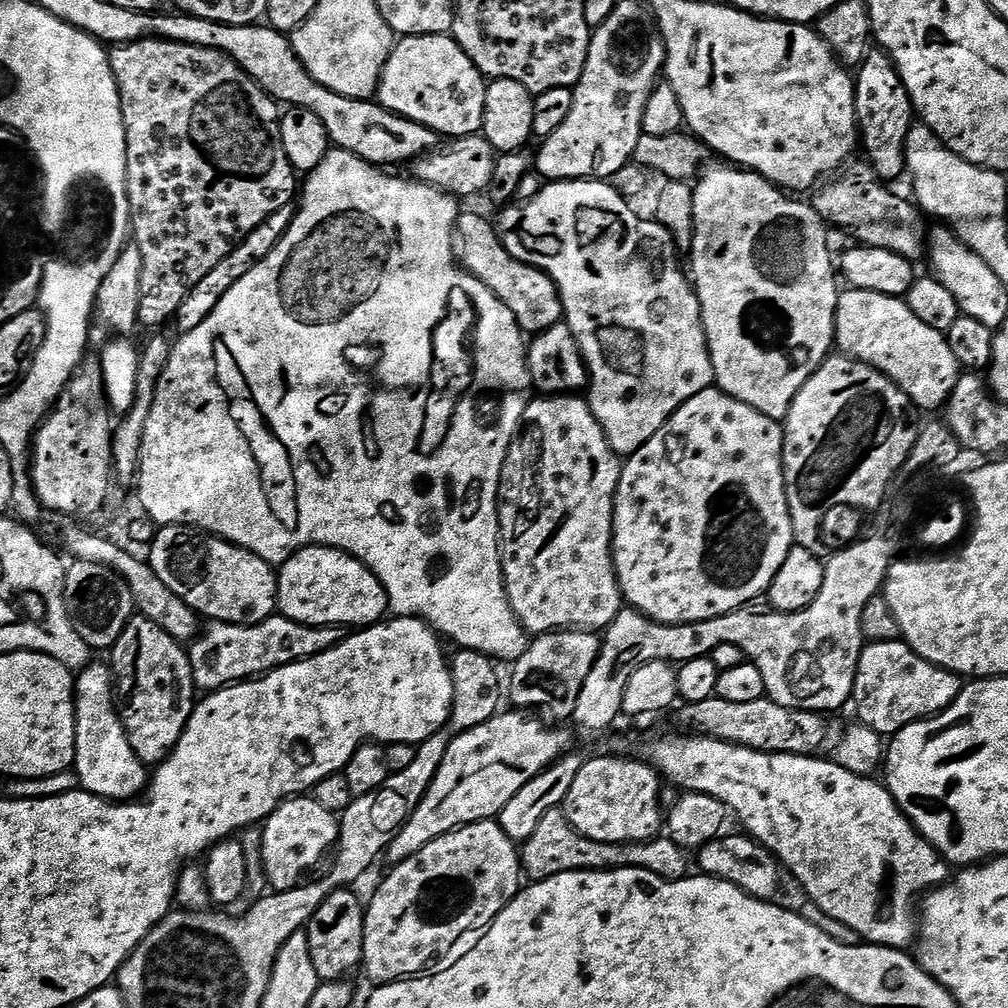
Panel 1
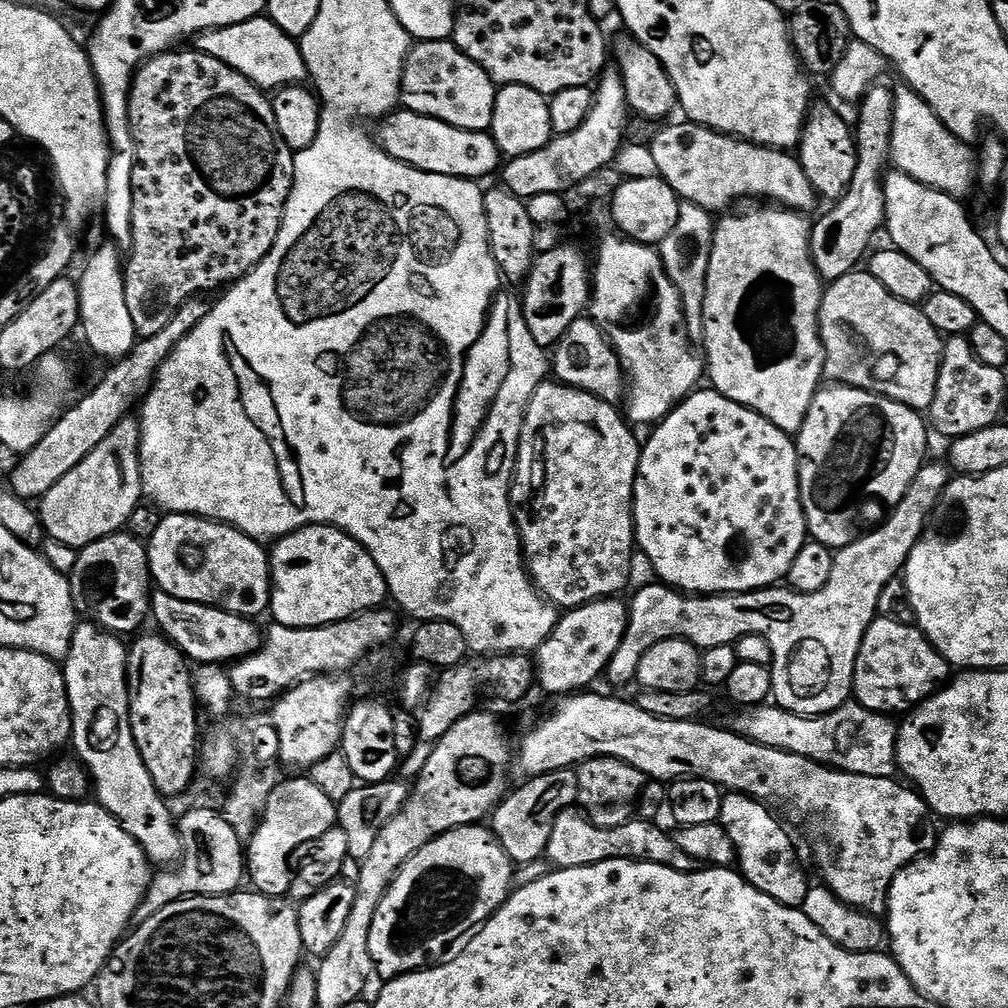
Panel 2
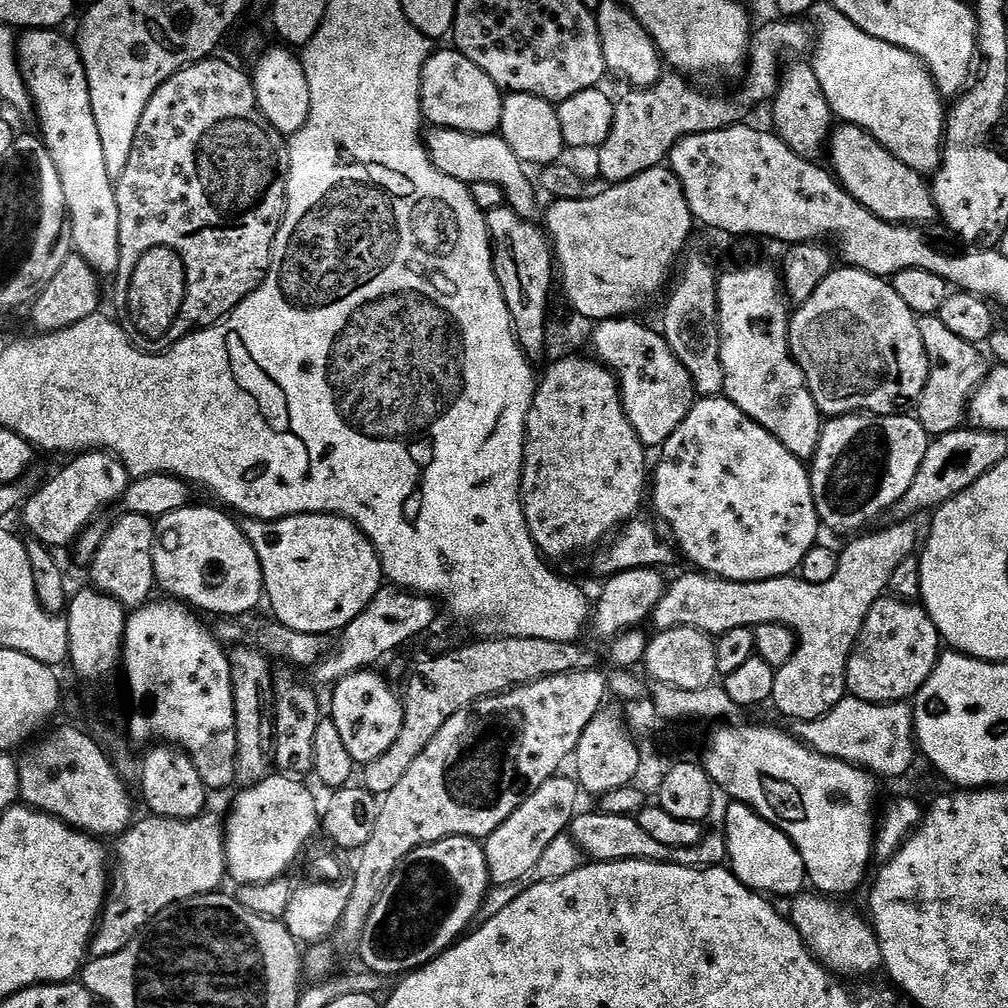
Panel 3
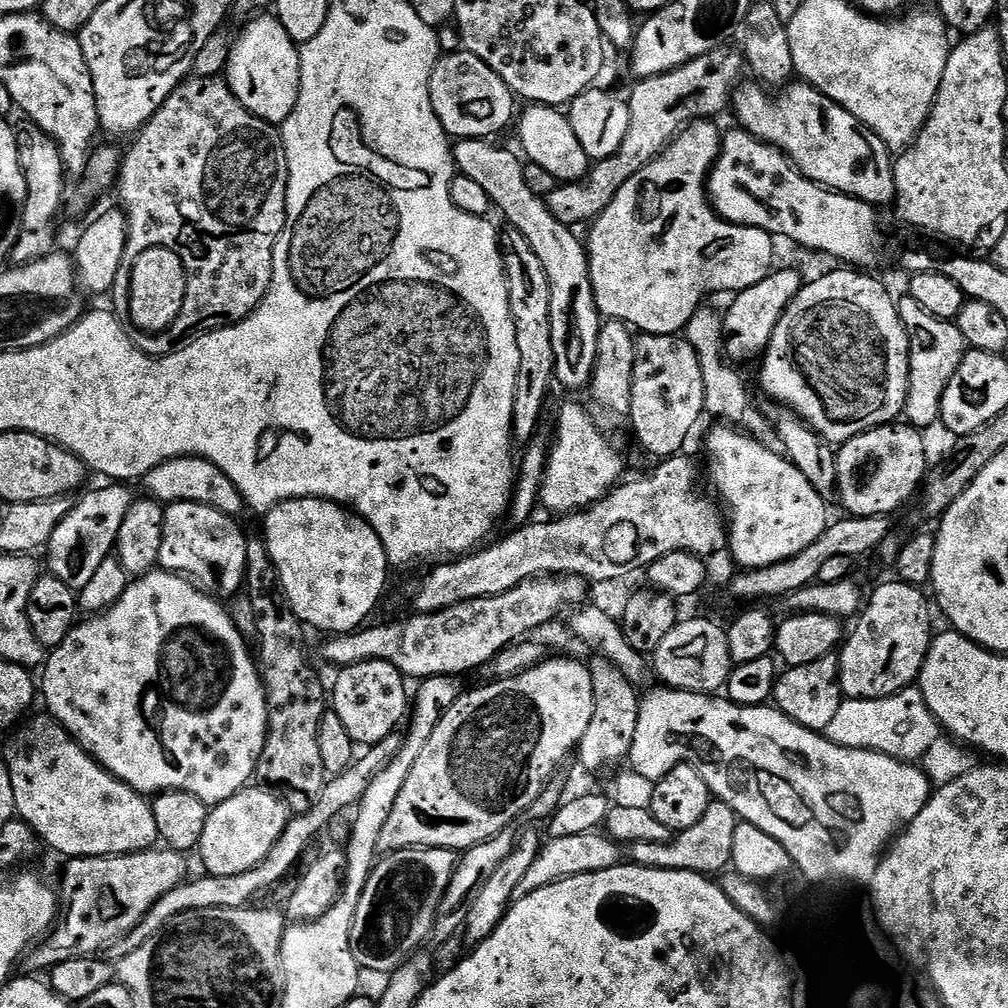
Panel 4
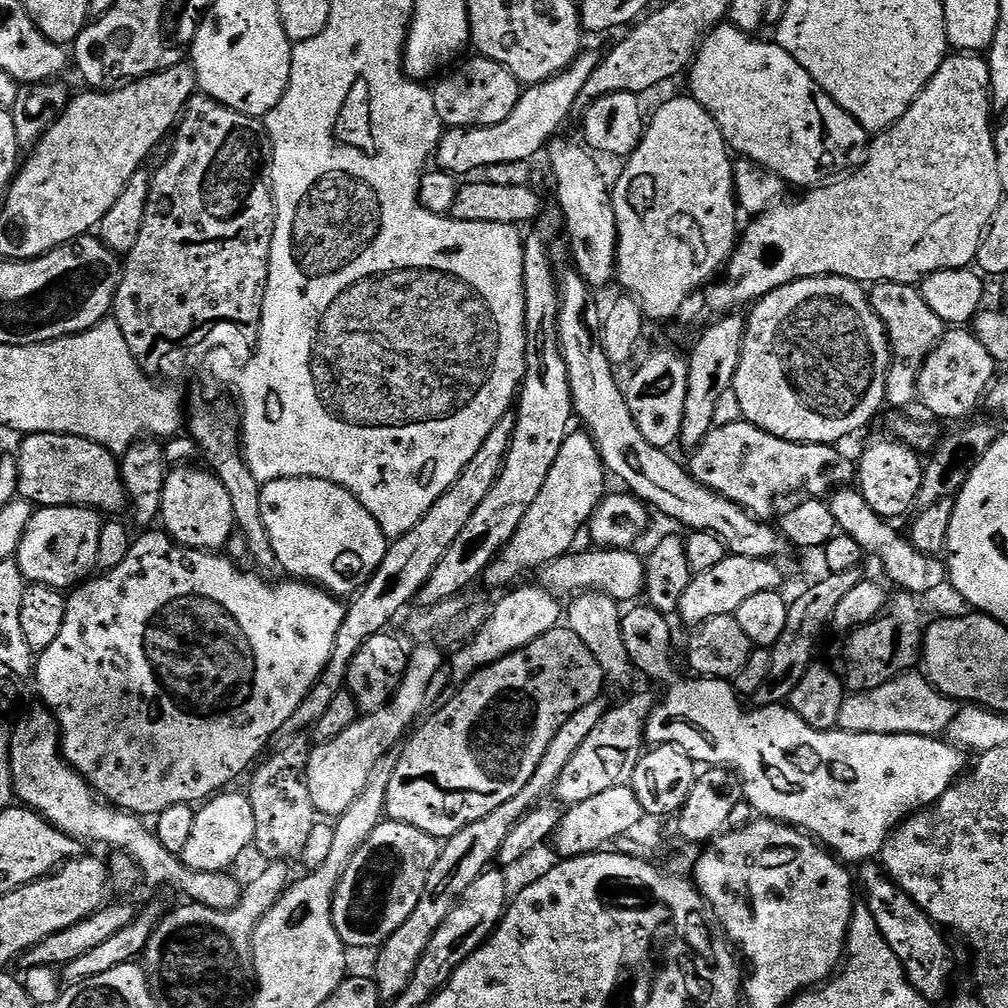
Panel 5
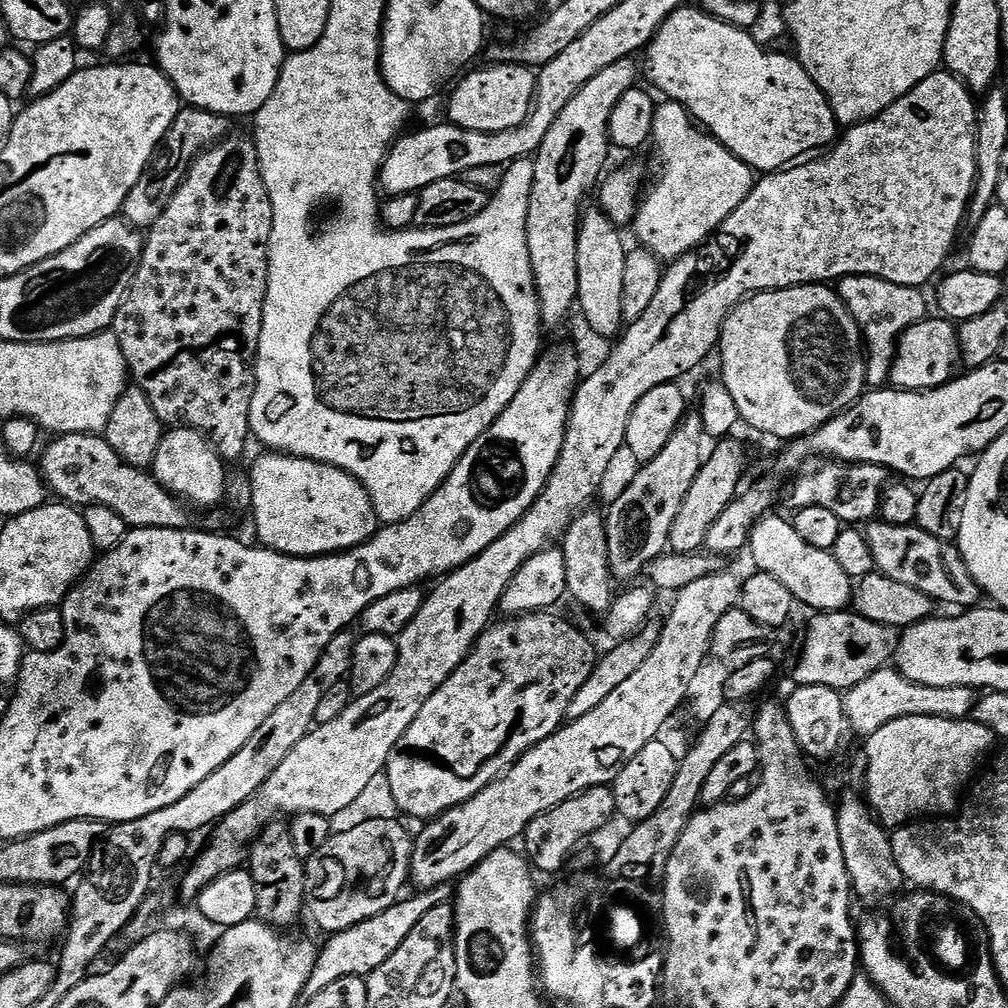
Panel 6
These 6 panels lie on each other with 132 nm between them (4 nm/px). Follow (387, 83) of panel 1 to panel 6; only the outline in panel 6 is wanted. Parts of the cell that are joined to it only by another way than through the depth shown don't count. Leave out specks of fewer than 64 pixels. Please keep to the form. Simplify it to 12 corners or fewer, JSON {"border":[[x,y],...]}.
{"border":[[493,63],[451,89],[457,128],[501,132],[522,126],[537,73]]}

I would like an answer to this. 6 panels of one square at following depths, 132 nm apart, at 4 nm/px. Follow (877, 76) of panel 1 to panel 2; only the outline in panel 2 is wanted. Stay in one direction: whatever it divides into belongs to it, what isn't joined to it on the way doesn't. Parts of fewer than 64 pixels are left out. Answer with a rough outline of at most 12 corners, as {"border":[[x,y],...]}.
{"border":[[896,98],[858,102],[854,178],[808,233],[821,281],[857,271],[885,227]]}

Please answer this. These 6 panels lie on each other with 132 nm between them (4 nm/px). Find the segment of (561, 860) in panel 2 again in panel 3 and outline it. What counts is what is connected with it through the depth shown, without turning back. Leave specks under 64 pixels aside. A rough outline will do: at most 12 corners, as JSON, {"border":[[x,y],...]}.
{"border":[[635,815],[573,816],[570,835],[592,862],[654,860],[687,868],[719,861],[721,845],[671,848]]}

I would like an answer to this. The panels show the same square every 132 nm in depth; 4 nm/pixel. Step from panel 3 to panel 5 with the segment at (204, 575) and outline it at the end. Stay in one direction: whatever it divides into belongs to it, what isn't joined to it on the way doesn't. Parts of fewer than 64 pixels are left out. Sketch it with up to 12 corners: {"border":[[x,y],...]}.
{"border":[[176,466],[162,528],[184,548],[216,552],[236,528],[212,471]]}

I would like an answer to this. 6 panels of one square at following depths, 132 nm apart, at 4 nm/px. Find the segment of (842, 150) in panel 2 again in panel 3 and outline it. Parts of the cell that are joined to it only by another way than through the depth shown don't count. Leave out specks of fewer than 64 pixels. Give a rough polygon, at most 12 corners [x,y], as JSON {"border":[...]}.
{"border":[[811,63],[783,69],[770,101],[777,136],[819,161],[834,127]]}

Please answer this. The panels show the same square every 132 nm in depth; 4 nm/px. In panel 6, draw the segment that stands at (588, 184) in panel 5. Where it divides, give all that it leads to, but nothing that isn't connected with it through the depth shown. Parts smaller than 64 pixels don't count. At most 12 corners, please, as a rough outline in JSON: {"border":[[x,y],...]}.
{"border":[[599,207],[580,217],[578,312],[621,335],[626,258]]}

